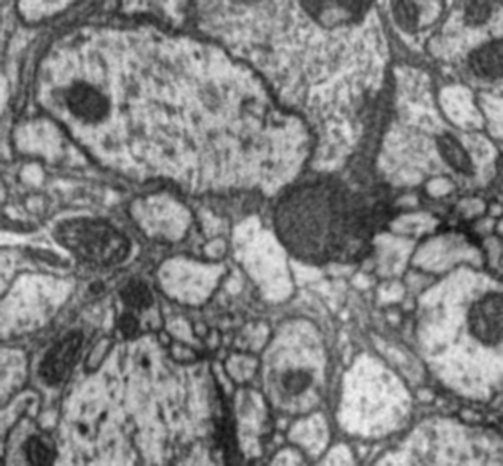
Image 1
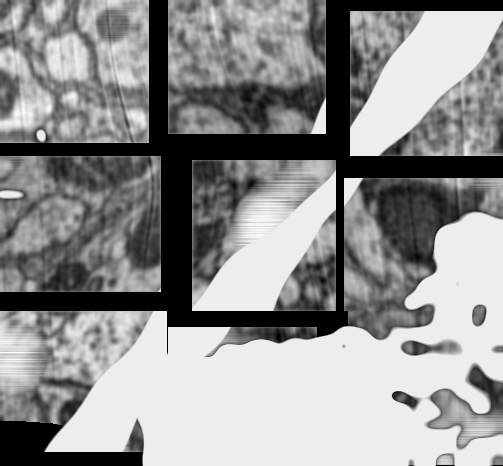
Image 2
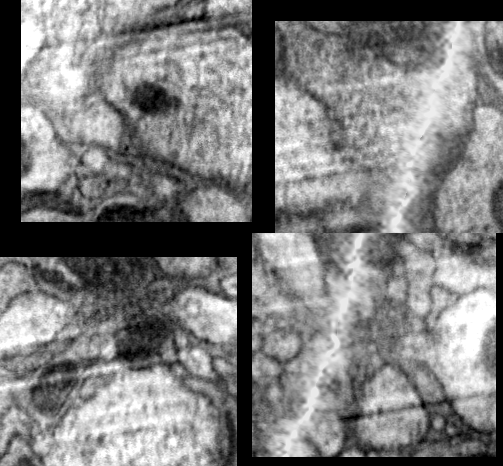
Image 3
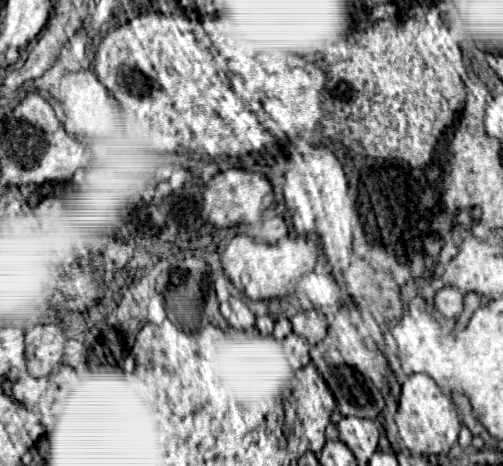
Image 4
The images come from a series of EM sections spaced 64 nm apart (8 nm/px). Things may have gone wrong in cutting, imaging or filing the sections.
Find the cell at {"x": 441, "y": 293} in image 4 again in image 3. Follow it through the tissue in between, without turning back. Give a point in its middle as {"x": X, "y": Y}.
{"x": 419, "y": 299}

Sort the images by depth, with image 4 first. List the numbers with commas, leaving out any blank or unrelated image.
4, 2, 3, 1

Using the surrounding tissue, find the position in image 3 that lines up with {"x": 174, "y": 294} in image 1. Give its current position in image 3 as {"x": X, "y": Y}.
{"x": 192, "y": 328}

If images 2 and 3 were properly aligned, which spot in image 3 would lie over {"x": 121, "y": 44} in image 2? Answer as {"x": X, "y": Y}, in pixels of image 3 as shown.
{"x": 155, "y": 117}

